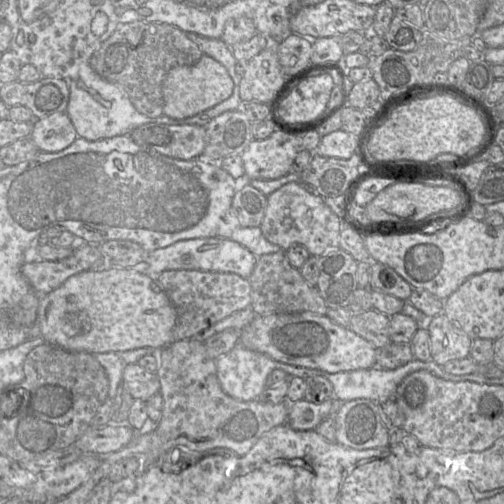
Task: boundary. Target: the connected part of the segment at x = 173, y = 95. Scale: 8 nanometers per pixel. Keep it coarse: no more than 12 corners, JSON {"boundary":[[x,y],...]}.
{"boundary":[[203,54],[162,86],[164,115],[194,116],[228,99],[226,67]]}

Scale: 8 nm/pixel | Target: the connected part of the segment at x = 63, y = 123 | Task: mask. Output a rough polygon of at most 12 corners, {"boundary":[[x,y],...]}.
{"boundary":[[67,112],[35,119],[30,135],[42,152],[78,137]]}

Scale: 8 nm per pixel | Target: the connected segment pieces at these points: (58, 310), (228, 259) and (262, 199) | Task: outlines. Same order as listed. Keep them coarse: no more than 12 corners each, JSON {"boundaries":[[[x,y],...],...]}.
{"boundaries":[[[84,271],[40,296],[41,337],[163,349],[176,311],[149,275]],[[207,237],[150,251],[152,273],[198,270],[248,279],[257,257]],[[251,185],[235,193],[232,208],[242,226],[260,227],[266,195]]]}

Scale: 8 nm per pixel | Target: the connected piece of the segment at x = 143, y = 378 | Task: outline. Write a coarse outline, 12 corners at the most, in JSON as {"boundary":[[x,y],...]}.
{"boundary":[[125,365],[123,382],[135,400],[160,392],[157,374]]}

